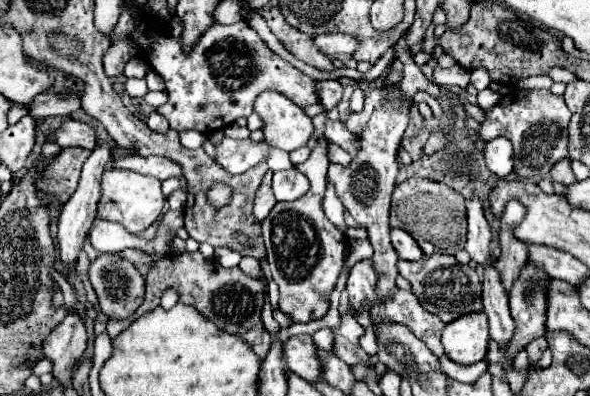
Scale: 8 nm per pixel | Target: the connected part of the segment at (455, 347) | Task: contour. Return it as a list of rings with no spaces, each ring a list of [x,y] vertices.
[[[468,313],[450,321],[442,331],[446,355],[456,363],[482,361],[488,349],[488,319],[486,313]]]

